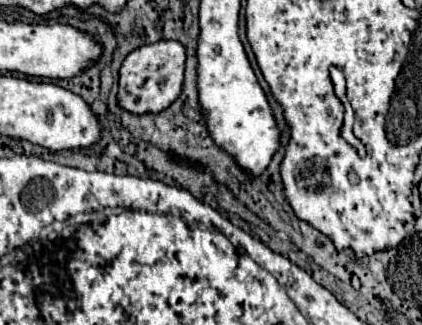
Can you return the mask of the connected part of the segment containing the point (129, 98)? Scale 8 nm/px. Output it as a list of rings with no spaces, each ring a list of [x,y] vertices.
[[[157,41],[153,45],[143,45],[131,51],[119,69],[119,107],[133,113],[161,113],[167,109],[181,93],[185,67],[185,49],[179,41]]]

